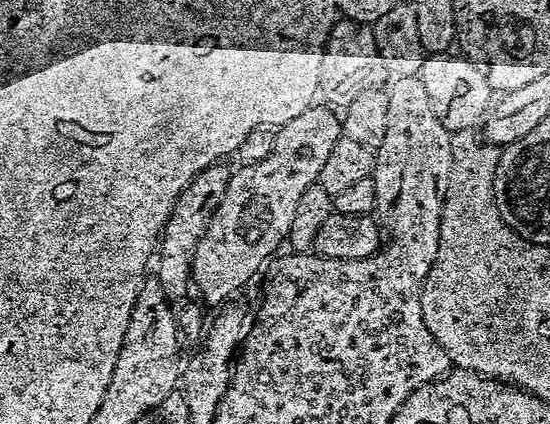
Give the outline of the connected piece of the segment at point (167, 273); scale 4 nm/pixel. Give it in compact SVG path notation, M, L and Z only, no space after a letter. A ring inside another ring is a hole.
M218 163L207 167L203 171L199 171L199 175L195 175L195 179L191 179L191 183L187 183L187 187L183 187L181 194L175 199L175 205L171 207L171 215L159 238L159 256L155 261L155 274L159 283L162 284L166 299L170 303L175 303L177 328L185 337L187 335L200 338L203 333L200 309L202 306L196 300L194 300L195 302L188 301L185 296L188 295L189 289L191 293L195 247L199 247L199 243L206 230L209 229L209 223L227 191L227 183L231 176L231 169L228 169L227 166L228 164Z

